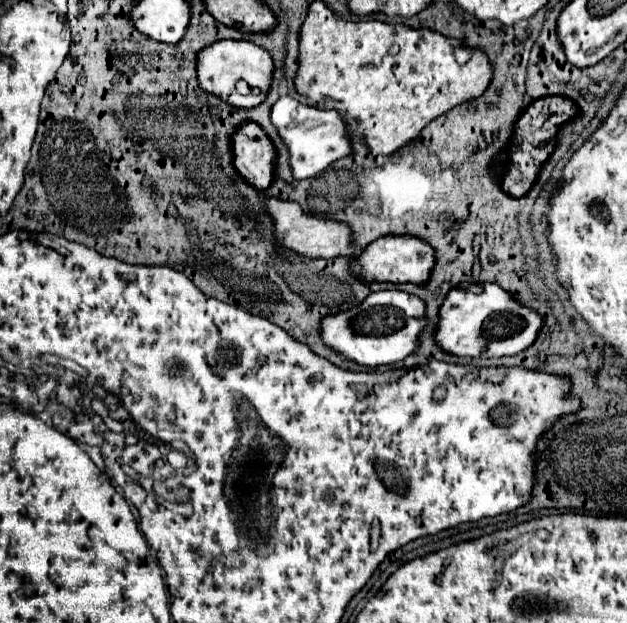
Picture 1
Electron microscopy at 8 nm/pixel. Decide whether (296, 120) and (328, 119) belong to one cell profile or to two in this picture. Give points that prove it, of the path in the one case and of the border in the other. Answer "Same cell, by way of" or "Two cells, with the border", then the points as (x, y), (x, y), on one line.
Same cell, by way of (302, 115)

